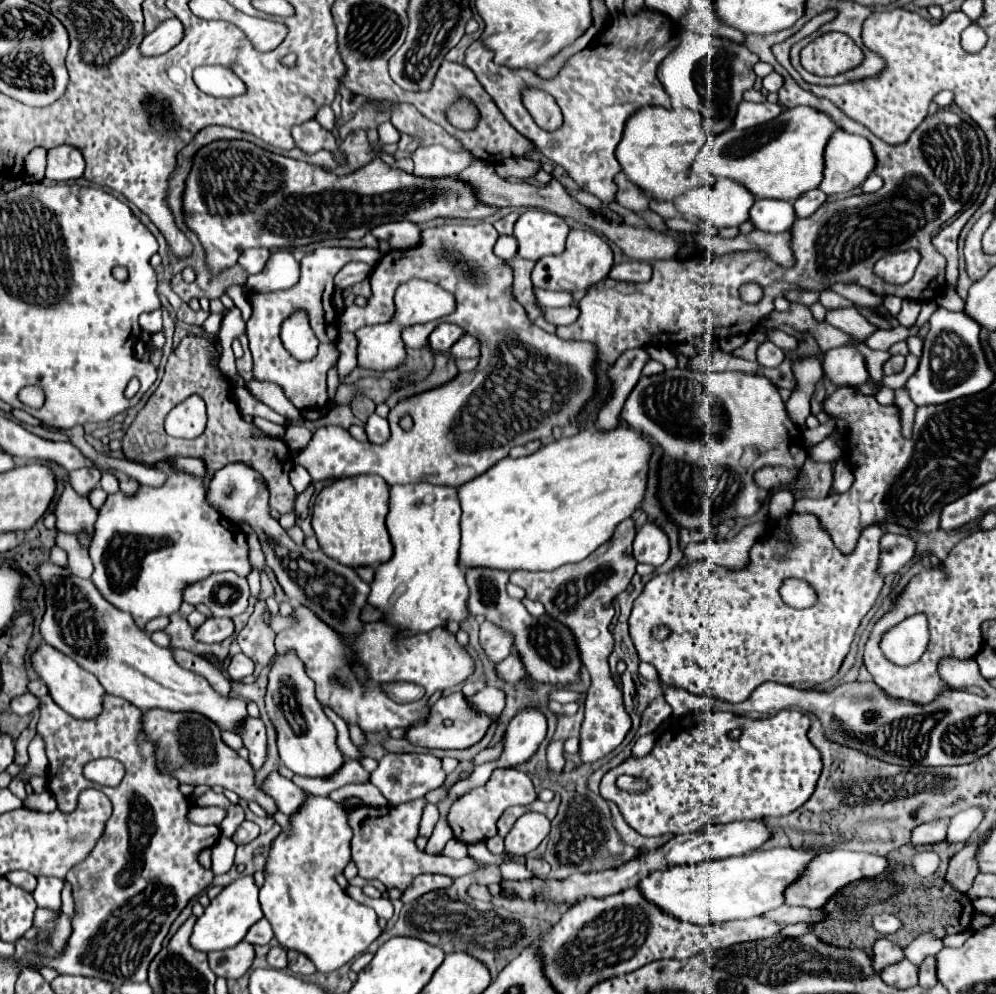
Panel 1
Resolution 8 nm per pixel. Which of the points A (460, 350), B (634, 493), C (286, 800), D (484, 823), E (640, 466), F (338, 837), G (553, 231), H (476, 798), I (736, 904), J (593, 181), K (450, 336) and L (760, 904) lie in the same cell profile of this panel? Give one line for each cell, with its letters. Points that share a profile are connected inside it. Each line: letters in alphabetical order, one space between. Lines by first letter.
A
B E
C
D H
F
G
I L
J
K

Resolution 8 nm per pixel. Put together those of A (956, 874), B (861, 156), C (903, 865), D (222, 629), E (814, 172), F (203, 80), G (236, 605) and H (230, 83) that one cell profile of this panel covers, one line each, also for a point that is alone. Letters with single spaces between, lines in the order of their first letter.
A
B
C
D
E
F H
G

